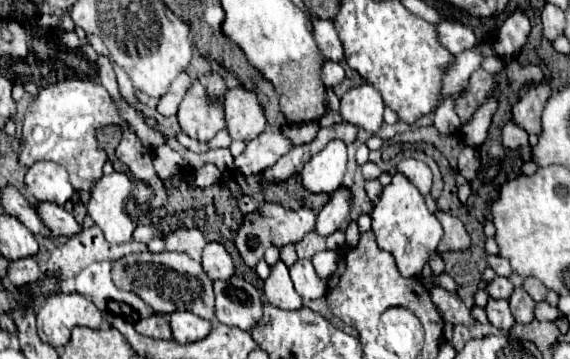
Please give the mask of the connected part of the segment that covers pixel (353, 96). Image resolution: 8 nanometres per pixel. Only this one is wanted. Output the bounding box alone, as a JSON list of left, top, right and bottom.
[340,84,384,134]

